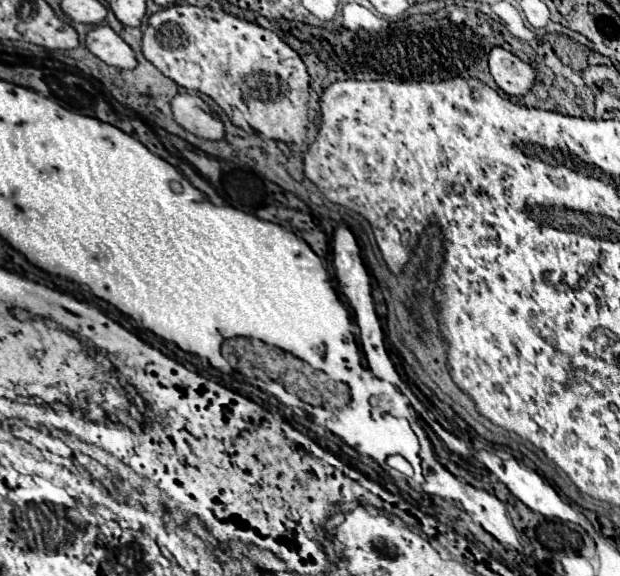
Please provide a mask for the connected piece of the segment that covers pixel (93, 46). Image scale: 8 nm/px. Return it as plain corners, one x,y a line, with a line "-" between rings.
100,24
92,32
88,32
86,44
94,56
98,56
110,66
132,70
138,64
134,50
106,24

